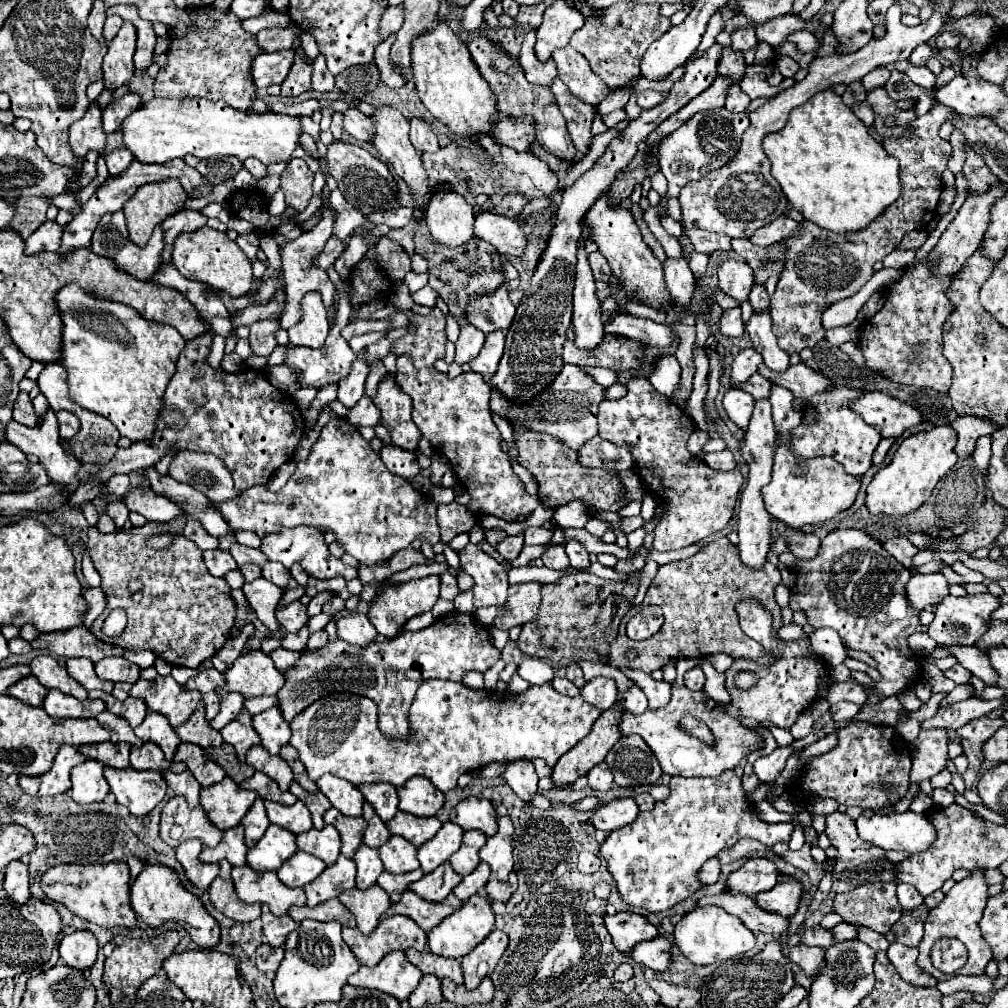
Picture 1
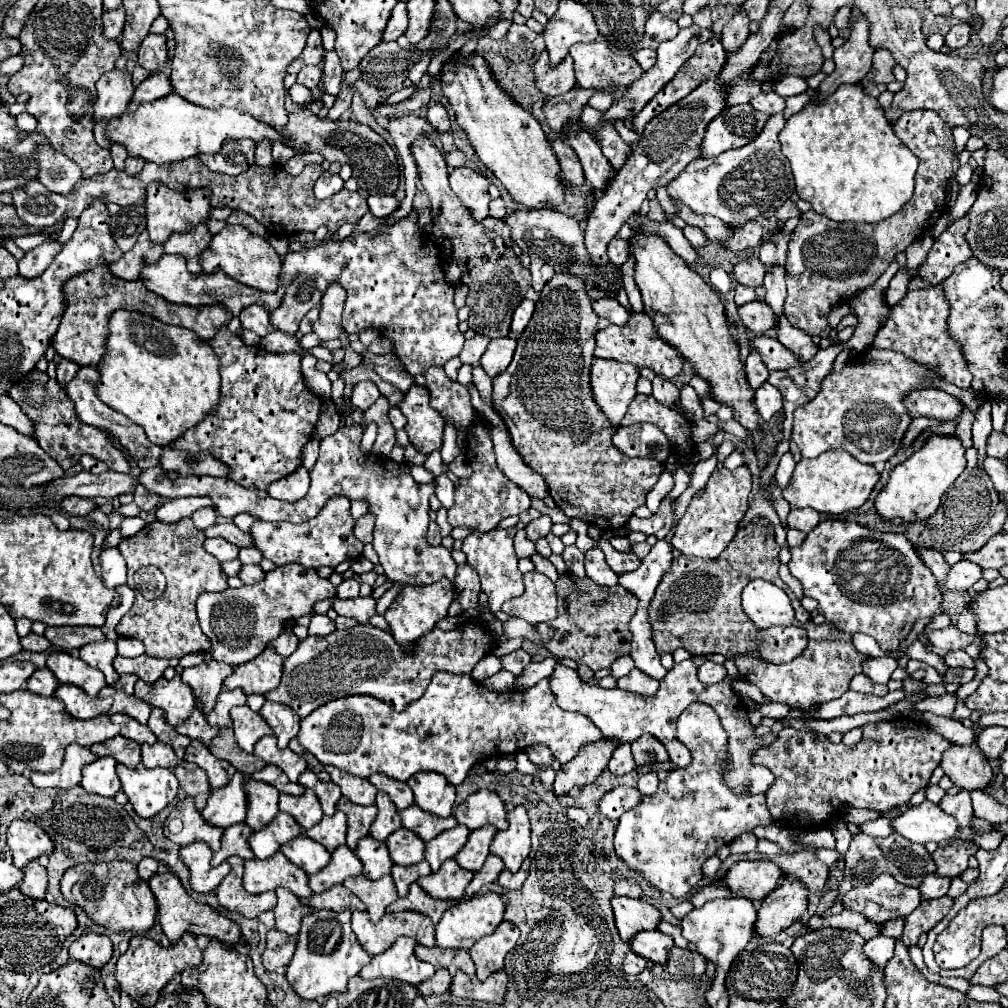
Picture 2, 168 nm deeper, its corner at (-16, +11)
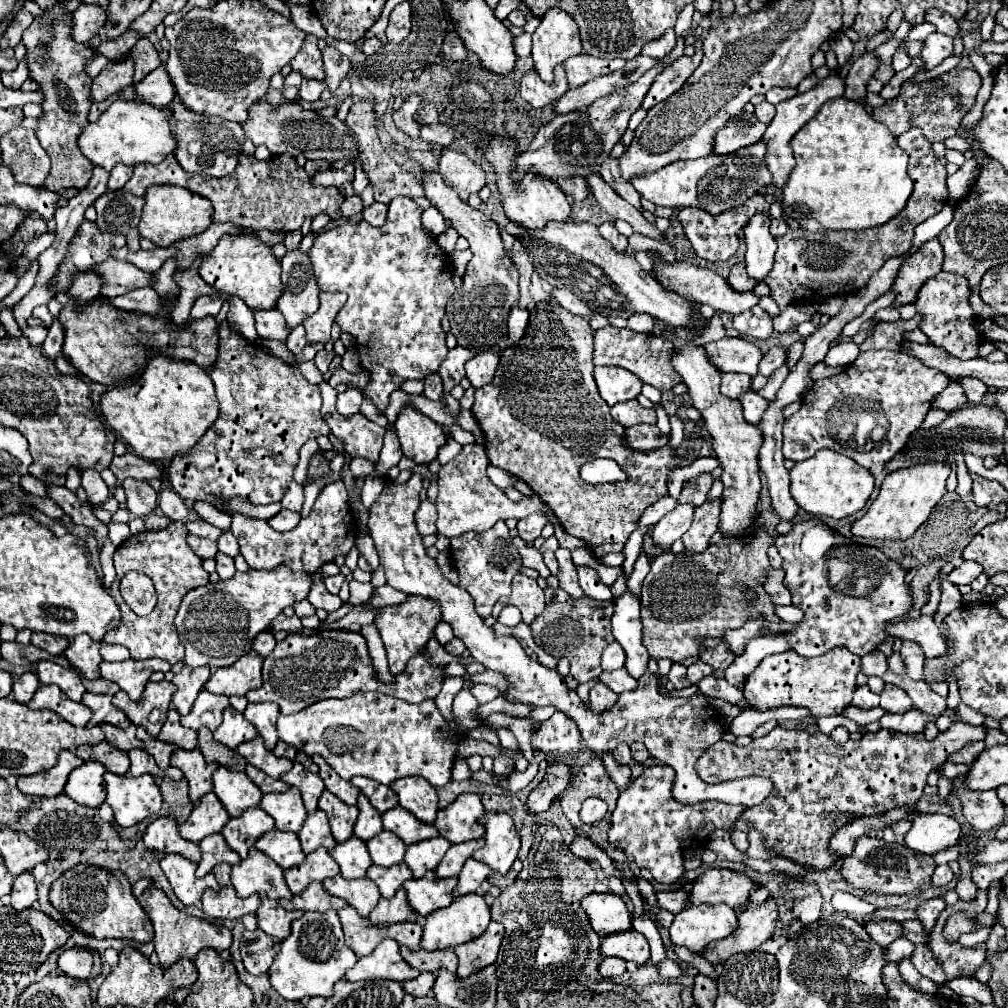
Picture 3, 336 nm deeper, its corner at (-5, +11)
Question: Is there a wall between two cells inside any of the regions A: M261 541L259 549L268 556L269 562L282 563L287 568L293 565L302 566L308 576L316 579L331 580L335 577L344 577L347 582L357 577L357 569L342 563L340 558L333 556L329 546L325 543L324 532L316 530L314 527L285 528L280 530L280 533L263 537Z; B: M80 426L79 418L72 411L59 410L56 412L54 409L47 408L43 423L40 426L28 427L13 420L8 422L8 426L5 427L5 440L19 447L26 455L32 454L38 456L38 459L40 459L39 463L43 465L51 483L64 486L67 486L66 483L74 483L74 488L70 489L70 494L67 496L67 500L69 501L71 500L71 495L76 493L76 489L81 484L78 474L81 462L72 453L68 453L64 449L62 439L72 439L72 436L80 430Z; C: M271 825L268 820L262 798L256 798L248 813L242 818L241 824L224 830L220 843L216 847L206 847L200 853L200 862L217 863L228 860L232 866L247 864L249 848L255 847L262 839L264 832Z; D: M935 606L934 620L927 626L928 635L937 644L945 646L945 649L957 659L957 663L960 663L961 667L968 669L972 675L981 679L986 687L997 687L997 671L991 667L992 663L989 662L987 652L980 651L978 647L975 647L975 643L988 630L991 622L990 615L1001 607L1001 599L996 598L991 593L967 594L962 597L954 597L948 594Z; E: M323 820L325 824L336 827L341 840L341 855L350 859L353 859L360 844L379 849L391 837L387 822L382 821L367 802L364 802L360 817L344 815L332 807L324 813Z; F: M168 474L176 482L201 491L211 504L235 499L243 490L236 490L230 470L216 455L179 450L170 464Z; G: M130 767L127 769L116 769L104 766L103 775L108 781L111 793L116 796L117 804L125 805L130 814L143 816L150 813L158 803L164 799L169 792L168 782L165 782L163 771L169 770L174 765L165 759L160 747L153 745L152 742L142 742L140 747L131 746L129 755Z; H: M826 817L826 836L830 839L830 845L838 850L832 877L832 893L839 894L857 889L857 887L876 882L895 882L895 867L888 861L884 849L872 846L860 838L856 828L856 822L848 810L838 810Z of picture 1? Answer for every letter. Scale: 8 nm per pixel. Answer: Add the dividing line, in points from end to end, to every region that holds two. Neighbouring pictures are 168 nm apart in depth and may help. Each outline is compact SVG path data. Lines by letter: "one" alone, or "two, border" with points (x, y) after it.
A: one
B: two, border (56, 412), (58, 433), (62, 438)
C: two, border (241, 824), (244, 829), (244, 844), (248, 848)
D: two, border (945, 646), (951, 644), (974, 646)
E: two, border (362, 816), (367, 823), (365, 831), (361, 836), (363, 843)
F: one
G: two, border (131, 765), (137, 770), (148, 769), (160, 770), (162, 772)
H: one

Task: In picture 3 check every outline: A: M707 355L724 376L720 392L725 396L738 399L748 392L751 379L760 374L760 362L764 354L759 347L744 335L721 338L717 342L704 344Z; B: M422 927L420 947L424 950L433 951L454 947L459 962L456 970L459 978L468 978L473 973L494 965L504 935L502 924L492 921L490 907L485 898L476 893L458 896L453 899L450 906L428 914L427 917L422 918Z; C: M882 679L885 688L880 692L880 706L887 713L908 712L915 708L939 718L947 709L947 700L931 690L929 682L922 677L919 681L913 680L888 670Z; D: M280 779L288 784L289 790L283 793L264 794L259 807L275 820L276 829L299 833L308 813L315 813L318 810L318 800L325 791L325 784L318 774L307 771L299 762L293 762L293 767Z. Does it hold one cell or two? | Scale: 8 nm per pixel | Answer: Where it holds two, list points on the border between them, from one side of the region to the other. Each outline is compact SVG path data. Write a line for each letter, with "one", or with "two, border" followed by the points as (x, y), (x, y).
A: two, border (724, 373), (744, 372), (751, 377)
B: two, border (491, 920), (479, 935), (453, 946)
C: two, border (885, 684), (889, 682), (898, 685), (906, 693), (914, 707)
D: two, border (290, 787), (294, 787), (300, 794), (307, 813)

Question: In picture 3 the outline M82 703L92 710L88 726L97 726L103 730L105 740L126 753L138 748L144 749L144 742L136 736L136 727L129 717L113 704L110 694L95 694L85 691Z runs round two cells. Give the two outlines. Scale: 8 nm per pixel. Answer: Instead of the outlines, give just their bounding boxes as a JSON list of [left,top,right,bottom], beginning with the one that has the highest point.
[[82,691,132,728],[100,723,144,753]]

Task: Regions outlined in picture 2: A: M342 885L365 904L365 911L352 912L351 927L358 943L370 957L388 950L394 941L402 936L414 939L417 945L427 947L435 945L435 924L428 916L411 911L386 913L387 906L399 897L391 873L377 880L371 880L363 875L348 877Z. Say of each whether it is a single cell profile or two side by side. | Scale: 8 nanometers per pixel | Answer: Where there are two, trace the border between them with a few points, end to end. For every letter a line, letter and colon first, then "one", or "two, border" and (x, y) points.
A: two, border (365, 910), (373, 922), (376, 922), (385, 912)

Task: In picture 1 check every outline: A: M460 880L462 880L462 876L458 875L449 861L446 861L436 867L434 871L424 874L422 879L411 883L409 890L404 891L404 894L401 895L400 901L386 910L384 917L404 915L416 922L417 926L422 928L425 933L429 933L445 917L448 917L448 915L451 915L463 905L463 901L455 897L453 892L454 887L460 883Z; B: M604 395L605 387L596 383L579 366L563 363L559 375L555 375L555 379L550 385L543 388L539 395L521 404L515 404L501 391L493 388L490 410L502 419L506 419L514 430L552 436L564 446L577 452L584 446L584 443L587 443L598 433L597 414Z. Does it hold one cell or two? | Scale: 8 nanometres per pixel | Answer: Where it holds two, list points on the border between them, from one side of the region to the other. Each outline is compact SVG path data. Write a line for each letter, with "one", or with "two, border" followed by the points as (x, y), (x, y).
A: two, border (409, 890), (432, 901), (441, 900), (452, 892)
B: one

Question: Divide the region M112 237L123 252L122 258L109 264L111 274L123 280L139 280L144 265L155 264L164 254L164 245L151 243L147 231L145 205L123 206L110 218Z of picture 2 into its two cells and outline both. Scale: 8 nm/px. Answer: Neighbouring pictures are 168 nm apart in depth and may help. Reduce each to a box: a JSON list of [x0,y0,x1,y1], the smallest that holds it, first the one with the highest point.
[[110,205,147,253],[109,231,164,280]]

